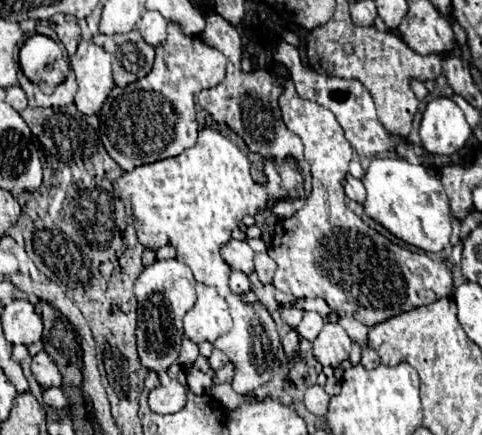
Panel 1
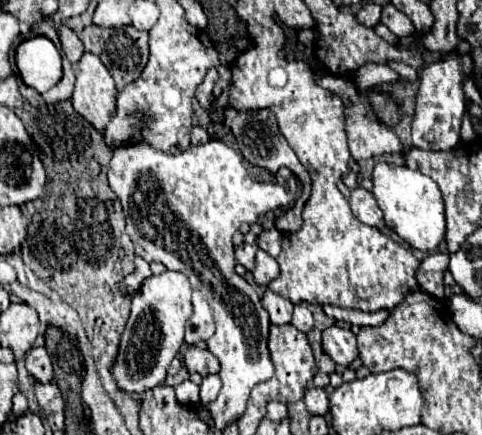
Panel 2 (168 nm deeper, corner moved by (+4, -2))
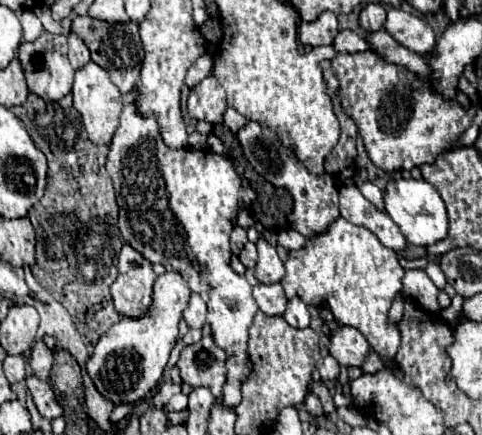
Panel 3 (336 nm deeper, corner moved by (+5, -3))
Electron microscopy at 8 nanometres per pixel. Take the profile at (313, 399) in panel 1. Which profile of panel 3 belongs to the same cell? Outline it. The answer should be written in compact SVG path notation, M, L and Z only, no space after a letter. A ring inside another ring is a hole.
M310 393L310 395L308 395L308 399L306 399L306 403L304 403L304 411L308 411L308 413L310 413L310 415L314 415L314 417L324 415L322 405L320 405L320 399L318 399L314 393Z

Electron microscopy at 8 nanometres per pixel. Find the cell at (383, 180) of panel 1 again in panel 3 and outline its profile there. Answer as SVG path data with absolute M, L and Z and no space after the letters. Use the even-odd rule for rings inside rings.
M392 177L386 187L384 195L386 203L386 213L392 217L392 221L400 227L404 237L408 239L410 245L434 245L436 241L446 239L448 235L448 213L444 207L444 201L440 193L426 181L416 181L416 179L402 179L402 177Z

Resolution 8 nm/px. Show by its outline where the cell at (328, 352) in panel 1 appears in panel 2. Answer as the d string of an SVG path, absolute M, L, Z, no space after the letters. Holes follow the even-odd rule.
M337 324L323 330L321 346L323 346L323 352L335 364L341 364L341 366L349 366L355 360L355 356L359 354L357 344L355 344L355 334Z

